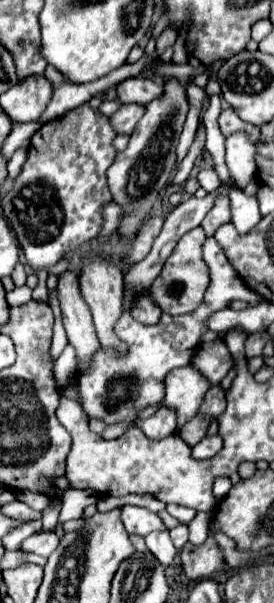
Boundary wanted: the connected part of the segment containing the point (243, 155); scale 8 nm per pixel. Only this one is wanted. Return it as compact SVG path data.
M236 131L226 137L226 167L234 181L238 181L240 189L244 189L254 179L256 169L256 147L250 141L246 131Z

